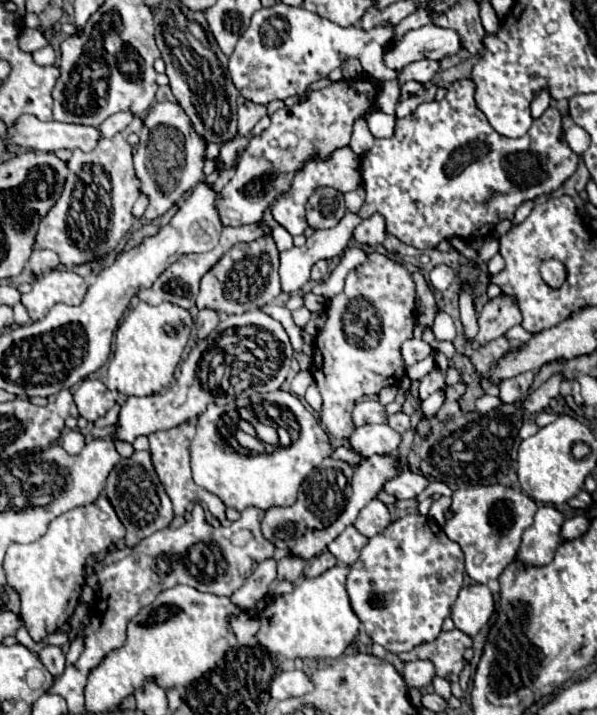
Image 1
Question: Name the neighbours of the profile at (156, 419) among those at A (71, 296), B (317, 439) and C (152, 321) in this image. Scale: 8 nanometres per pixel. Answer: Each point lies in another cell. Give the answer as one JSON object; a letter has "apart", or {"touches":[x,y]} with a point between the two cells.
{"A":"apart","B":{"touches":[206,408]},"C":{"touches":[146,395]}}

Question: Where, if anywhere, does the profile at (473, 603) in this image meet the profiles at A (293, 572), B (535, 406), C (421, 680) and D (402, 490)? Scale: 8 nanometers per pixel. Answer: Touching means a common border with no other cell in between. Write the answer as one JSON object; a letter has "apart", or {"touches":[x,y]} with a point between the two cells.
{"A":"apart","B":"apart","C":"apart","D":"apart"}

